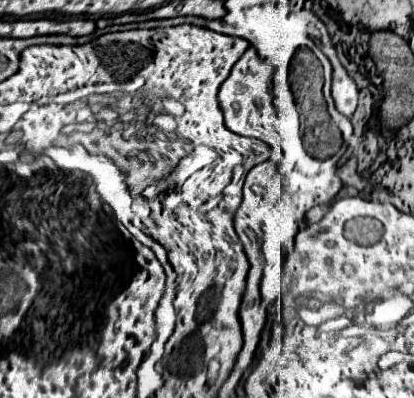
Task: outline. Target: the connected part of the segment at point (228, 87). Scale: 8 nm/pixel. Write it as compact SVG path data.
M250 47L238 61L238 65L234 65L230 77L222 83L220 89L220 101L222 101L222 111L224 111L224 121L226 127L238 135L246 135L246 137L256 137L264 143L268 143L268 147L272 147L272 157L278 163L282 159L282 151L280 151L280 143L278 143L278 133L276 133L276 113L274 113L274 105L272 105L272 93L270 93L270 77L272 77L272 69L270 65L264 65L264 61L258 57L256 49Z

